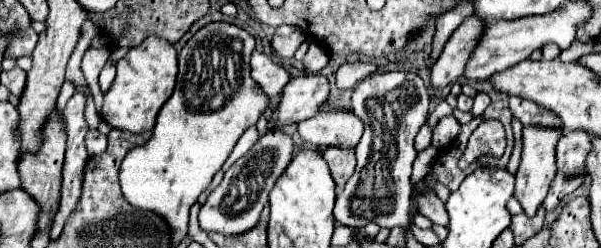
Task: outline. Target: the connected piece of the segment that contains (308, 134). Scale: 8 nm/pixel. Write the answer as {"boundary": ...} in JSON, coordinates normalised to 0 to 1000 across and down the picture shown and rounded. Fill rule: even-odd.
{"boundary":[[[534,448],[494,504],[504,569],[544,593],[591,593],[601,560],[604,512],[597,472],[584,448]]]}

